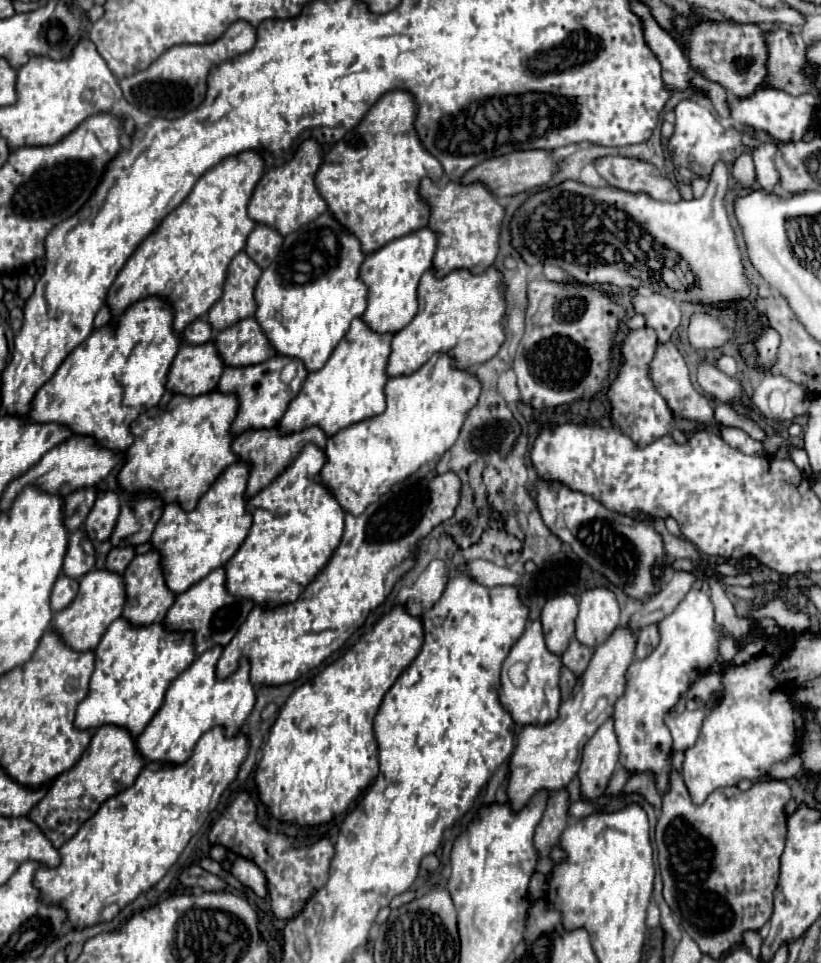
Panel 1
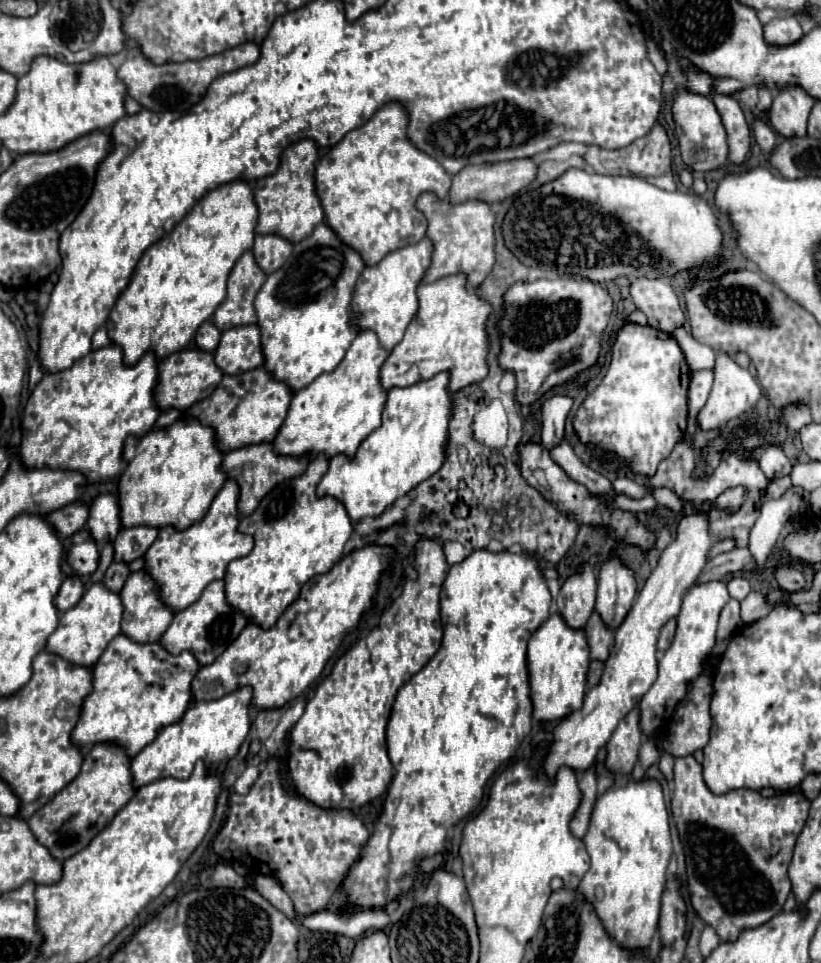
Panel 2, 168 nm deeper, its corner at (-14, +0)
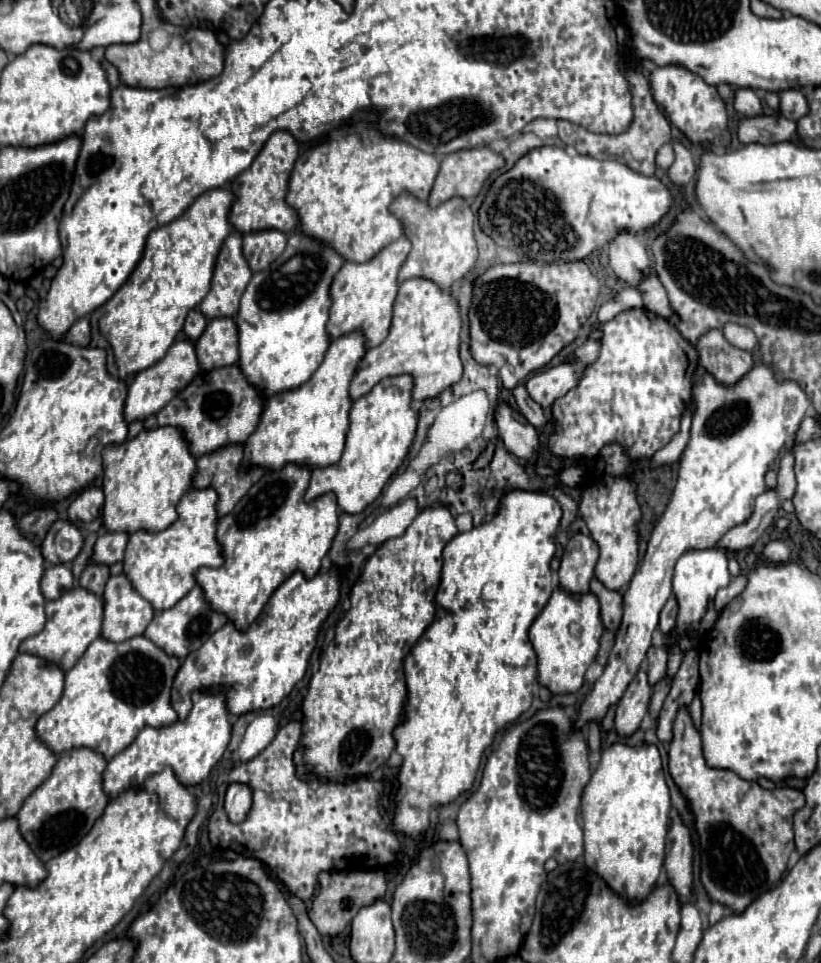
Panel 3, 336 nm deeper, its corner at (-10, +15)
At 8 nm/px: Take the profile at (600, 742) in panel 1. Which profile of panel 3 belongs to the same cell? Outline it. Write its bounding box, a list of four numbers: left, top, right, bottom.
[615,669,651,737]

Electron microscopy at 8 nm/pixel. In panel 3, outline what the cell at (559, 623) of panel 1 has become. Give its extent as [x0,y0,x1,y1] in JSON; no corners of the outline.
[559,533,599,593]

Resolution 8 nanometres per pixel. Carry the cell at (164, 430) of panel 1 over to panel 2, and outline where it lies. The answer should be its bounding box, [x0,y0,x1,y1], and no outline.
[119,420,227,530]

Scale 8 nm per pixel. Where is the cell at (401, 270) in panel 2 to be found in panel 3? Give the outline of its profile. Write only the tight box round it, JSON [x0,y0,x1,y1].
[327,237,411,349]

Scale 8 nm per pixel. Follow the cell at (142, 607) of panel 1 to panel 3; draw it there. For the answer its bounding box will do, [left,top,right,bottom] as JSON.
[103,573,155,641]

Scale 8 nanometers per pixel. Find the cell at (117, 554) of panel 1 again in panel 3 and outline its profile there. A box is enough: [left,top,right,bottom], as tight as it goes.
[79,563,109,593]

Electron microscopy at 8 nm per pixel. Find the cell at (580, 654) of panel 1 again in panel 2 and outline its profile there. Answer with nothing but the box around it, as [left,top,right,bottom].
[587,612,615,660]

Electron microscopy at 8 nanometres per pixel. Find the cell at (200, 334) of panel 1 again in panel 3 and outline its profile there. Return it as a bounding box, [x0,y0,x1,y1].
[185,309,207,341]

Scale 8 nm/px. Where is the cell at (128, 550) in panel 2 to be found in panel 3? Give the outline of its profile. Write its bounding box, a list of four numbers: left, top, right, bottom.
[93,531,129,565]

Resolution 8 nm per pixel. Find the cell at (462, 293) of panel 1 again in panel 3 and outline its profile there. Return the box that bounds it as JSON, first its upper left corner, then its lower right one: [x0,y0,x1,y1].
[351,277,463,399]

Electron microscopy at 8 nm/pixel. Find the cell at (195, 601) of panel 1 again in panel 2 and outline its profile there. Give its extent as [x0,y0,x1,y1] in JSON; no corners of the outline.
[159,580,247,666]

